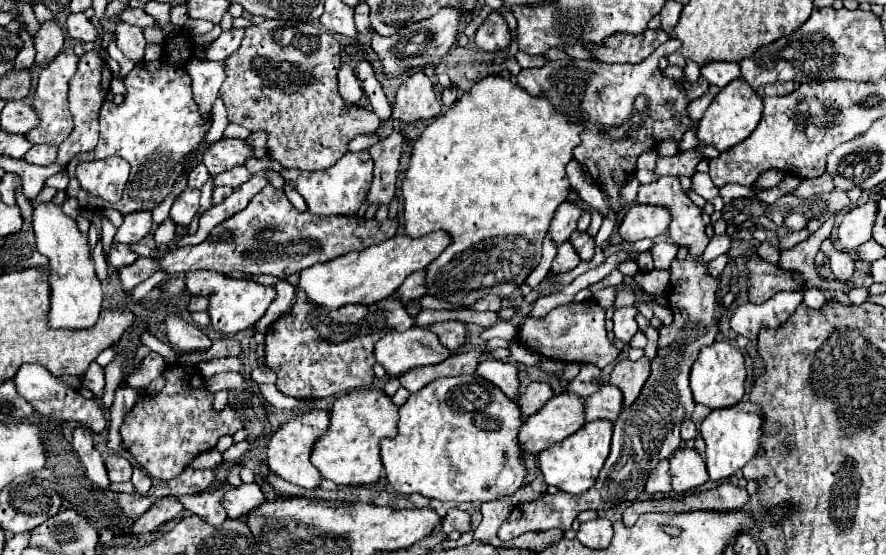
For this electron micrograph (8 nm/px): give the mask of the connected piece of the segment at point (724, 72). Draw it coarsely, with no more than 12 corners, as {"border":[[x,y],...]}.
{"border":[[706,64],[700,72],[710,86],[724,88],[742,78],[738,64]]}

